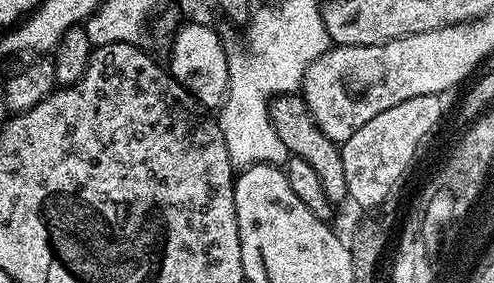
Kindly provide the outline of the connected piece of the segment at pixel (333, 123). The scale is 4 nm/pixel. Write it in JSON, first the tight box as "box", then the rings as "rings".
{"box":[302,35,469,145],"rings":[[[428,35],[428,39],[409,39],[406,36],[369,47],[330,46],[328,51],[317,57],[306,69],[302,84],[304,103],[318,129],[322,129],[326,137],[342,145],[350,137],[354,137],[354,133],[362,129],[366,121],[378,117],[378,113],[386,113],[386,109],[402,105],[402,101],[410,101],[410,97],[431,95],[433,92],[444,93],[447,87],[452,87],[455,83],[463,84],[469,78],[464,73],[464,67],[448,67],[448,59],[440,59],[440,55],[448,51],[444,43],[448,43],[444,35],[436,35],[436,39]]]}

